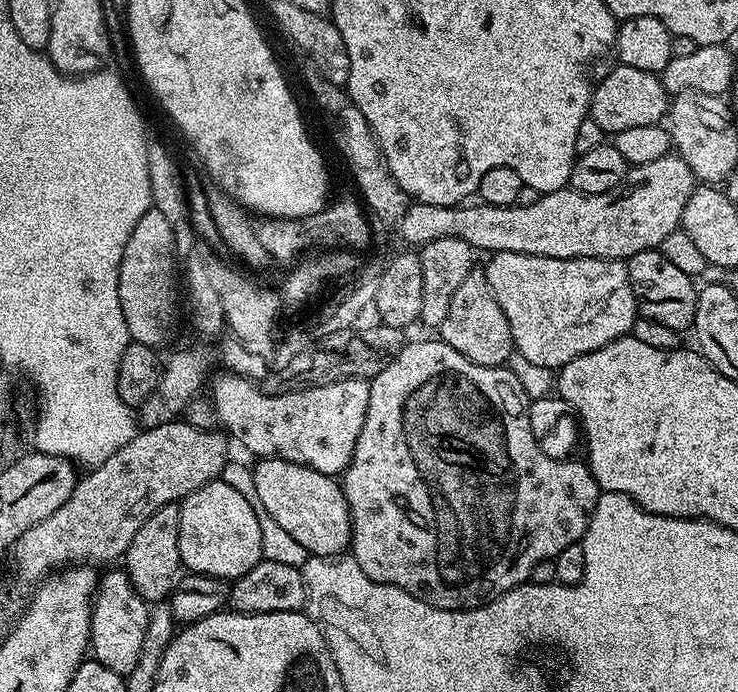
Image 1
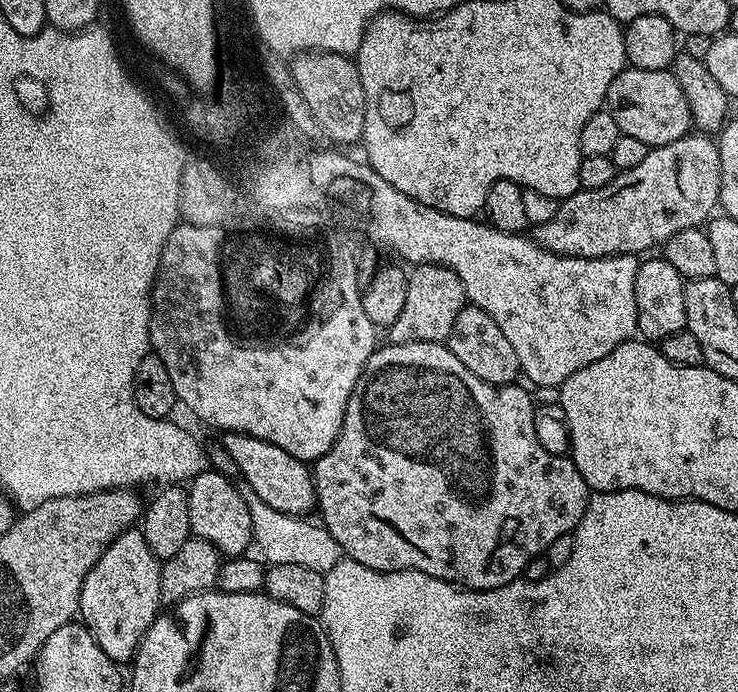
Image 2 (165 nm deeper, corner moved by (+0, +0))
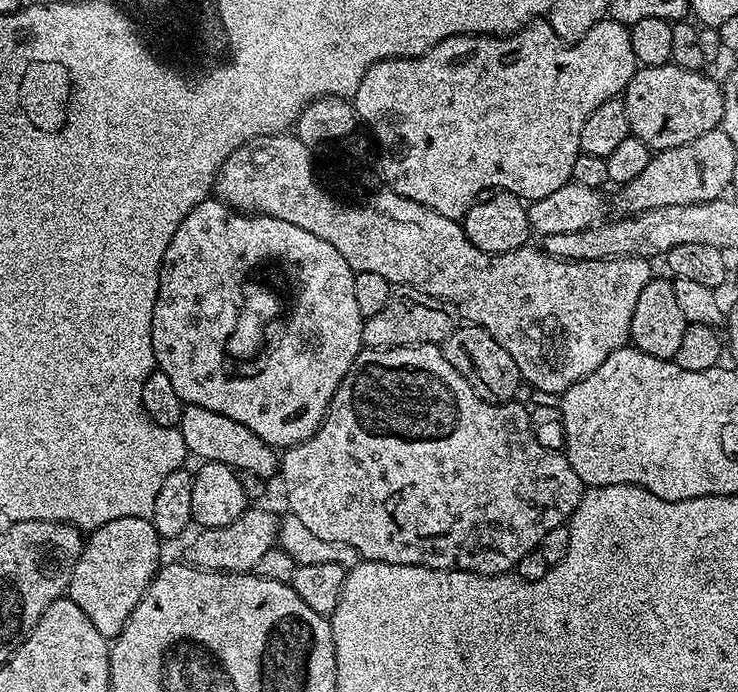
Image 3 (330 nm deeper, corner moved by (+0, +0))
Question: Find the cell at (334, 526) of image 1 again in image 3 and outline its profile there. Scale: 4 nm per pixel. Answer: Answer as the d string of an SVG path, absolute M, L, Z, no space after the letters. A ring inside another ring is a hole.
M185 404L178 427L189 453L193 457L197 456L197 461L225 464L236 469L240 474L258 475L265 478L277 475L277 449L267 444L262 438L258 438L254 430L242 426L242 422L234 422L234 418L226 418L226 414L214 414L214 410L206 410L206 406Z

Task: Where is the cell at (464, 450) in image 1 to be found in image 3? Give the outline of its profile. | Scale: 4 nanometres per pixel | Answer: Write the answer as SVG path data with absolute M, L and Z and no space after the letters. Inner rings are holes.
M415 344L409 348L370 348L358 353L356 361L352 363L350 370L346 374L346 378L342 378L338 390L330 402L328 412L324 415L322 423L320 423L320 429L309 440L303 440L301 444L293 444L291 448L287 449L279 457L278 480L284 483L284 496L288 499L287 511L291 515L297 516L312 533L318 534L318 538L326 538L326 542L346 542L346 546L354 546L354 550L358 550L358 554L365 560L377 560L387 564L409 564L410 566L422 566L423 568L446 568L461 572L477 572L483 576L502 576L511 573L515 569L516 563L522 558L526 558L526 554L539 549L542 538L546 538L546 534L550 534L550 530L563 528L567 525L568 521L572 519L578 502L584 497L586 491L586 485L578 478L574 466L570 466L567 455L563 451L546 450L546 446L542 446L542 442L538 442L538 438L532 429L532 417L525 405L513 402L491 404L489 400L484 400L472 389L470 382L466 382L466 378L462 378L462 374L458 374L458 370L454 370L454 366L450 366L450 362L446 362L446 358L435 344Z

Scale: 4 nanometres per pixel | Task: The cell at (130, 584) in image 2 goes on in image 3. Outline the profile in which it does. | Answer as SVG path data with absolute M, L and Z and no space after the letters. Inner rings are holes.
M114 518L114 522L91 529L74 566L74 574L70 574L66 596L86 614L86 618L90 618L98 634L114 638L122 626L126 626L130 614L134 614L134 606L138 606L162 567L160 544L162 537L157 534L151 519Z

